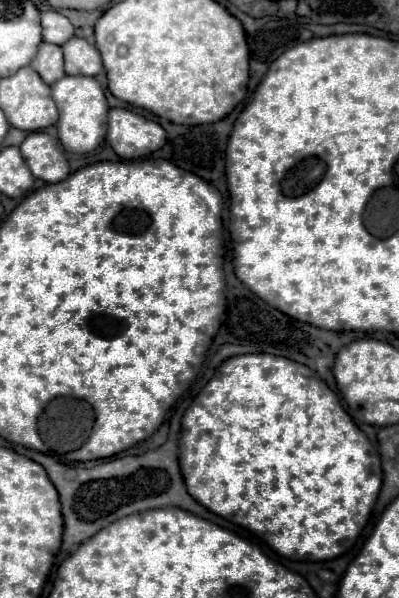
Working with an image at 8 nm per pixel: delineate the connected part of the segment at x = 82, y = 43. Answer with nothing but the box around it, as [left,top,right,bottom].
[63,38,103,76]

